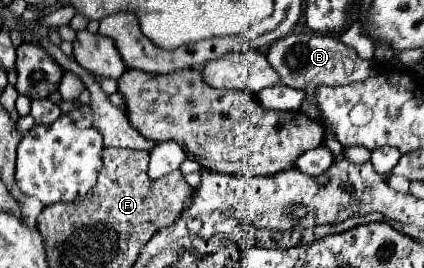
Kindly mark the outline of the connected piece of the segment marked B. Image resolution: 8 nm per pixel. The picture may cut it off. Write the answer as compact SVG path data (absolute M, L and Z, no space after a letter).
M296 33L276 41L268 51L268 63L280 75L282 85L306 91L312 91L318 85L342 85L362 81L368 75L374 75L374 65L360 59L348 45L340 43L336 37L318 37L312 33Z

